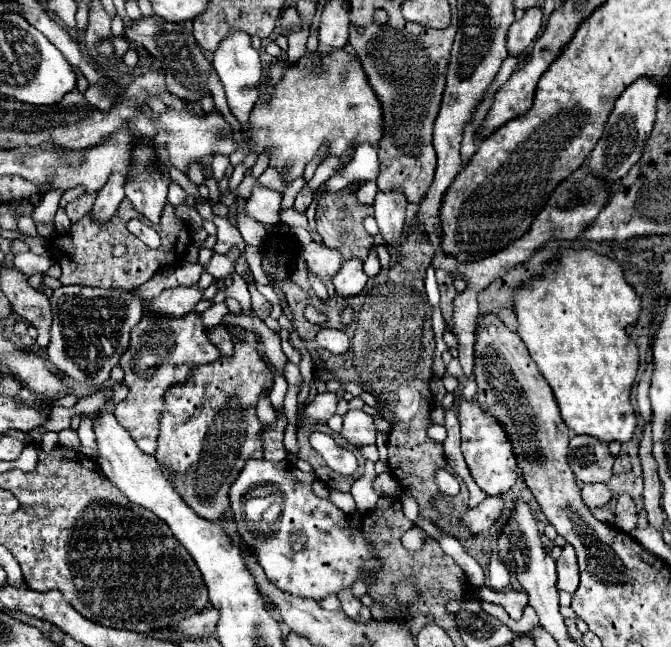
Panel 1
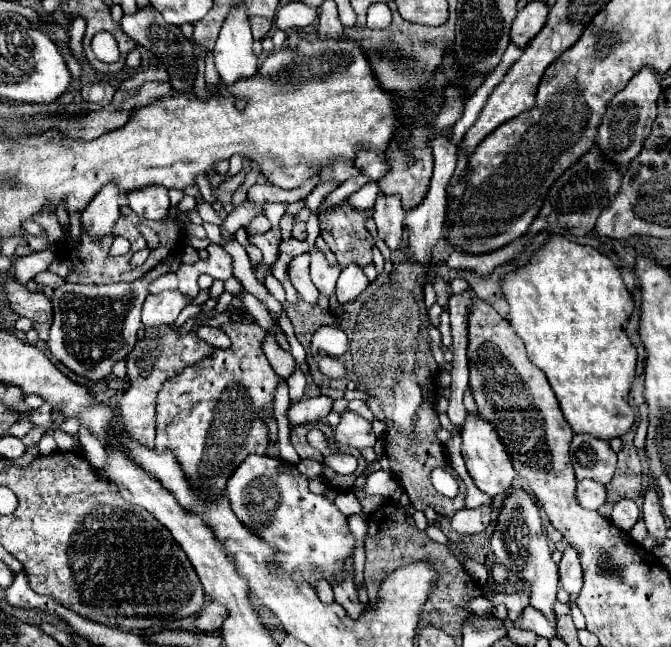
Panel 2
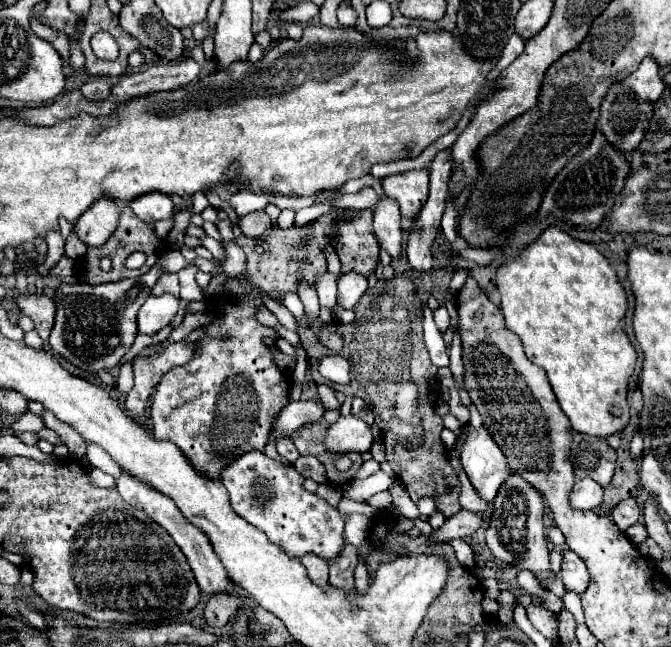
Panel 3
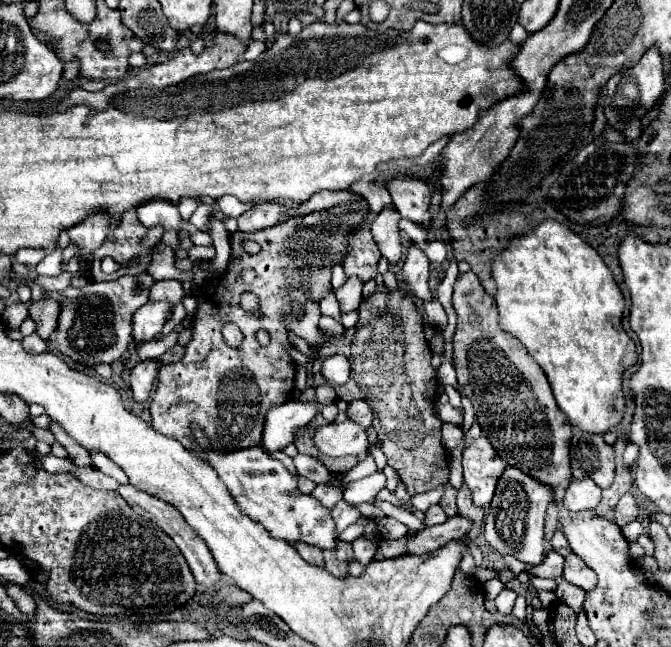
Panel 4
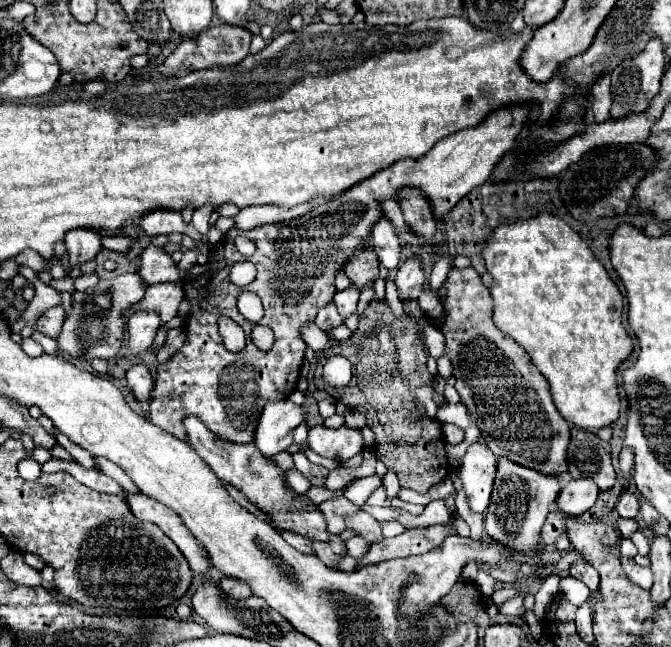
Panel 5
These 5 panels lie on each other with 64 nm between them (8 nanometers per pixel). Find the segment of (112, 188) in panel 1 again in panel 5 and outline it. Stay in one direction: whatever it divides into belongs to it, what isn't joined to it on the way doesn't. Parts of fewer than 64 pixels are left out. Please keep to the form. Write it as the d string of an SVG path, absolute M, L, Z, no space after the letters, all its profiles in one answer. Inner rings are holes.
M72 228L72 232L64 238L70 254L70 266L82 266L84 262L94 260L102 248L100 240L102 236L96 236L94 228Z

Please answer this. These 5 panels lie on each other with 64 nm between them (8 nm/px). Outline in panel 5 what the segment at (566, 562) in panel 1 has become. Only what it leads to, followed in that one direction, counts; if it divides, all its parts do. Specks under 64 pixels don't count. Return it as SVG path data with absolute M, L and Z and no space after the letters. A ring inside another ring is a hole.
M578 558L576 562L572 562L570 568L568 568L568 572L570 572L572 578L584 582L592 592L598 588L598 582L600 582L600 580L598 580L596 568L592 568L592 566L590 566L588 562L584 562L582 558Z

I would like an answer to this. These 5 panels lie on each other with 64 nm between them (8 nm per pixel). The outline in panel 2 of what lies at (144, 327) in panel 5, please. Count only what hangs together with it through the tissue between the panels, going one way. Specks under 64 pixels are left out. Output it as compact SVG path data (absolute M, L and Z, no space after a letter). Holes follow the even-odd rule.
M164 290L156 296L146 296L142 308L142 324L160 326L160 324L174 324L178 314L192 302L190 296L182 294L180 290Z

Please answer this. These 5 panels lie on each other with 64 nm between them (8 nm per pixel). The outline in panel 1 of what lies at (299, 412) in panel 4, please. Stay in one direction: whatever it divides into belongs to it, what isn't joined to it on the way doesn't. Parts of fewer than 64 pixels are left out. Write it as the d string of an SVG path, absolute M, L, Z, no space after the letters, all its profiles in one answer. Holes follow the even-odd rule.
M324 392L324 394L318 394L308 406L304 406L300 410L302 416L312 416L314 420L318 422L326 422L330 416L336 414L336 404L338 404L338 396L332 394L332 392Z

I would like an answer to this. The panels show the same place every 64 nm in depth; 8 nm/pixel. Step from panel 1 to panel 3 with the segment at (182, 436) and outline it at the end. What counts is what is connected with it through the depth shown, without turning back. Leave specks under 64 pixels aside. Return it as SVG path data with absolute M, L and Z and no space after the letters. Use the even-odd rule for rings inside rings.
M240 278L240 282L246 286L248 296L242 300L230 296L210 298L218 302L218 306L212 310L216 320L214 324L204 326L206 336L198 342L196 356L188 364L166 372L152 398L150 416L156 440L172 440L172 444L180 446L180 452L184 452L184 456L188 456L188 460L192 460L192 464L204 472L204 476L212 476L212 480L220 480L224 464L230 464L236 456L242 456L250 450L264 452L268 434L272 430L272 416L276 416L276 412L280 412L280 408L284 408L288 402L288 374L278 370L272 360L272 352L264 346L264 338L276 340L278 332L264 328L256 320L256 308L262 304L262 298L250 290L246 278ZM224 334L230 334L230 338L222 340Z

